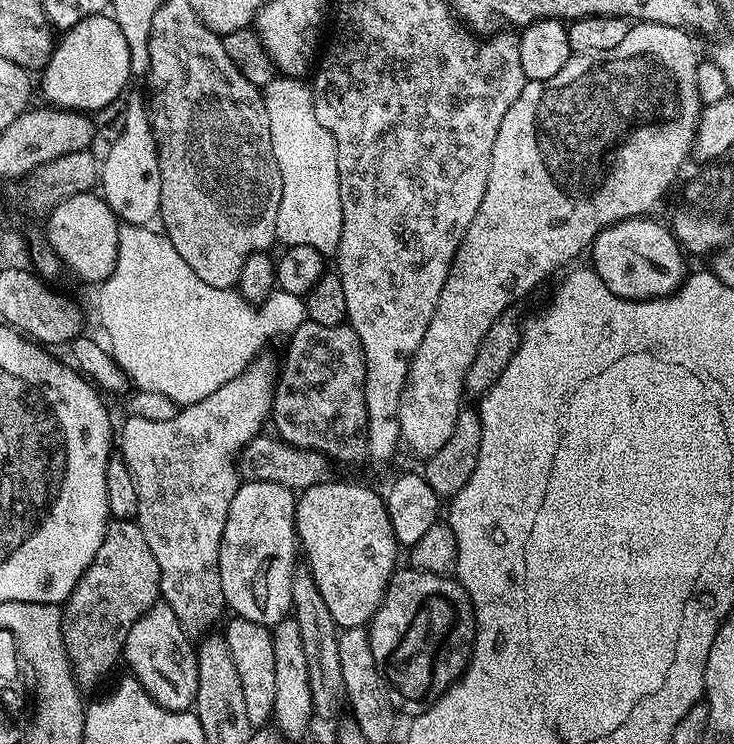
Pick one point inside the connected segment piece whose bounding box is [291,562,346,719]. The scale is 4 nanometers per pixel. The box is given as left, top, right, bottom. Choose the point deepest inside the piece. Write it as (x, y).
(320, 634)

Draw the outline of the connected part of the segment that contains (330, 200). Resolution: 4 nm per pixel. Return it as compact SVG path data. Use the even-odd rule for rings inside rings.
M277 75L262 89L270 118L270 142L282 174L284 197L278 206L276 238L281 245L305 244L332 254L342 238L342 198L334 138L312 109L312 89L303 79Z

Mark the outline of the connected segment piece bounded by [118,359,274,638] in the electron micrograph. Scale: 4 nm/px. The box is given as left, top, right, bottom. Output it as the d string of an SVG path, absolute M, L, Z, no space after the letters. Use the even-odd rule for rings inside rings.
M261 359L249 364L242 375L218 386L214 394L206 394L193 404L185 404L174 418L166 422L154 422L150 418L129 415L128 421L118 428L118 452L124 457L130 474L134 474L134 486L138 486L138 514L136 523L158 562L160 571L160 595L163 603L178 614L178 622L193 638L211 633L212 628L226 612L222 594L222 574L220 573L220 547L222 534L226 530L226 514L234 494L242 483L236 470L236 458L240 451L254 437L261 435L260 428L269 423L272 415L272 393L274 391L274 364Z

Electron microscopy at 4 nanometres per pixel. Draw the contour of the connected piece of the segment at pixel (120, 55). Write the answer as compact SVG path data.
M101 14L98 16L87 16L82 22L78 22L74 27L67 29L64 36L55 41L52 56L48 59L48 64L42 69L41 80L38 80L38 88L44 91L44 96L49 105L58 108L67 108L94 114L100 107L107 103L121 99L122 91L127 86L128 80L133 79L131 72L130 47L126 42L126 37L122 34L122 29L111 14Z

